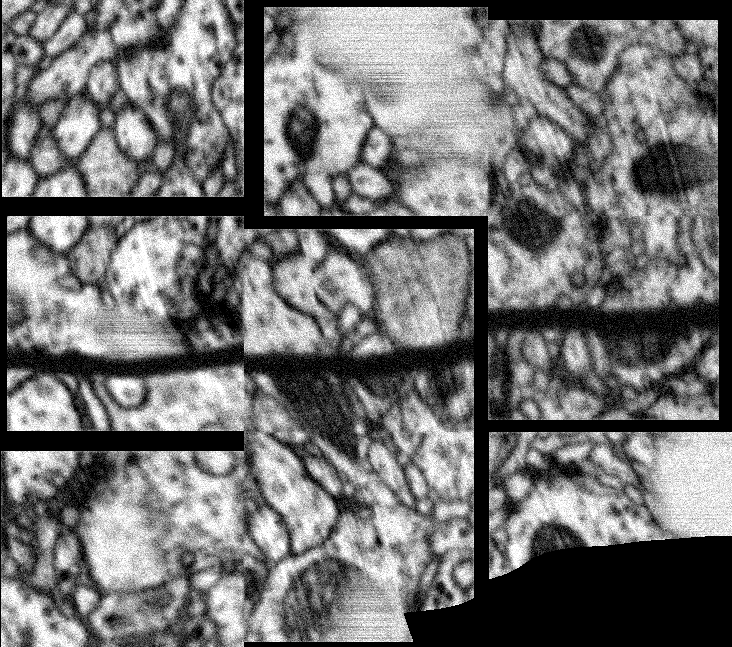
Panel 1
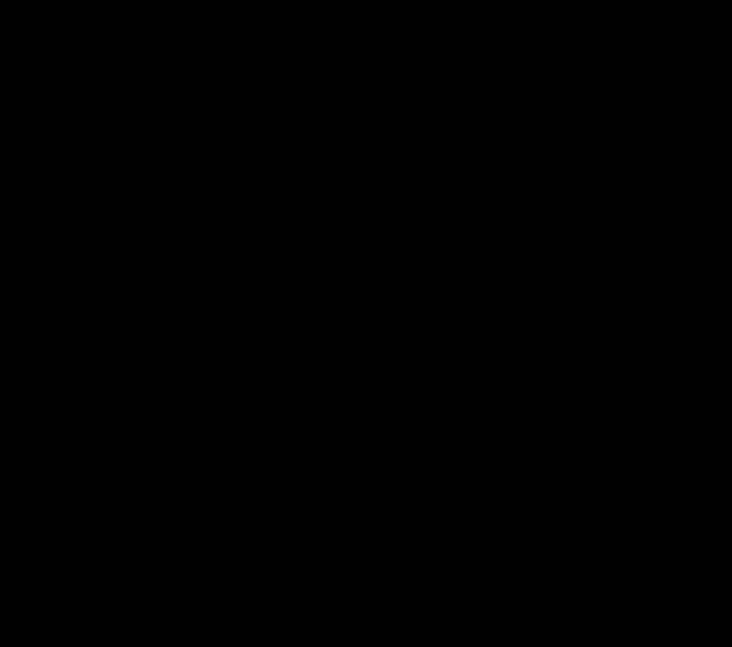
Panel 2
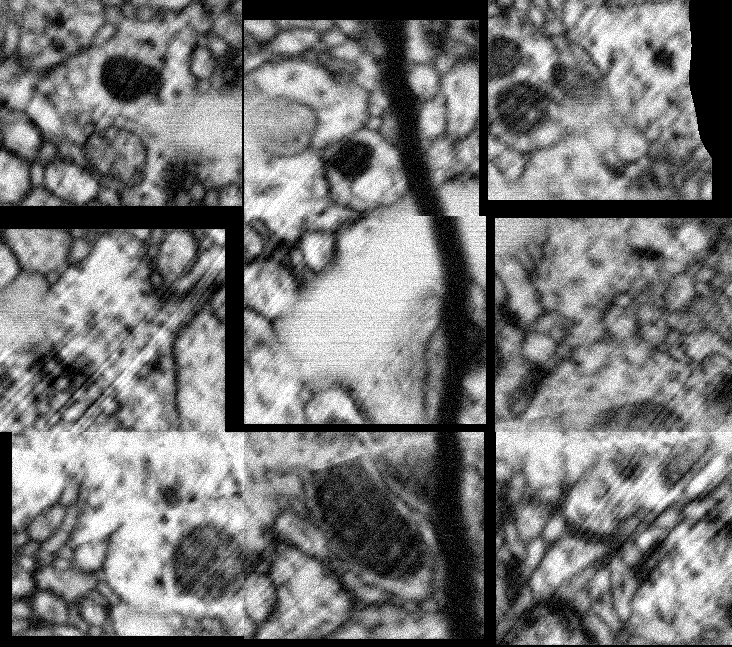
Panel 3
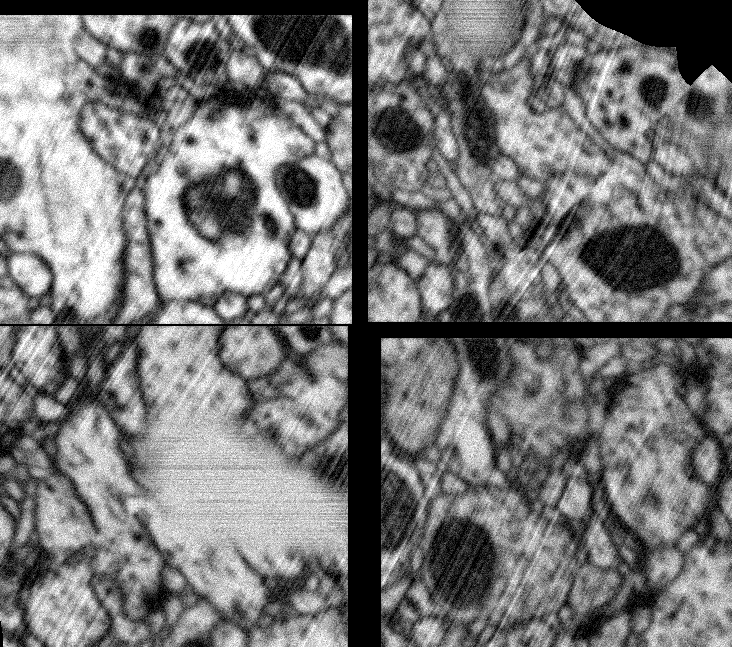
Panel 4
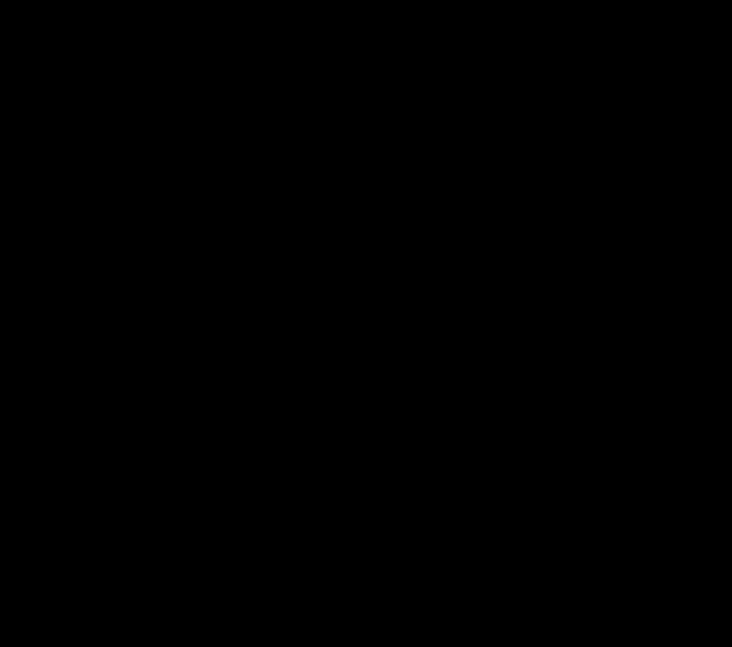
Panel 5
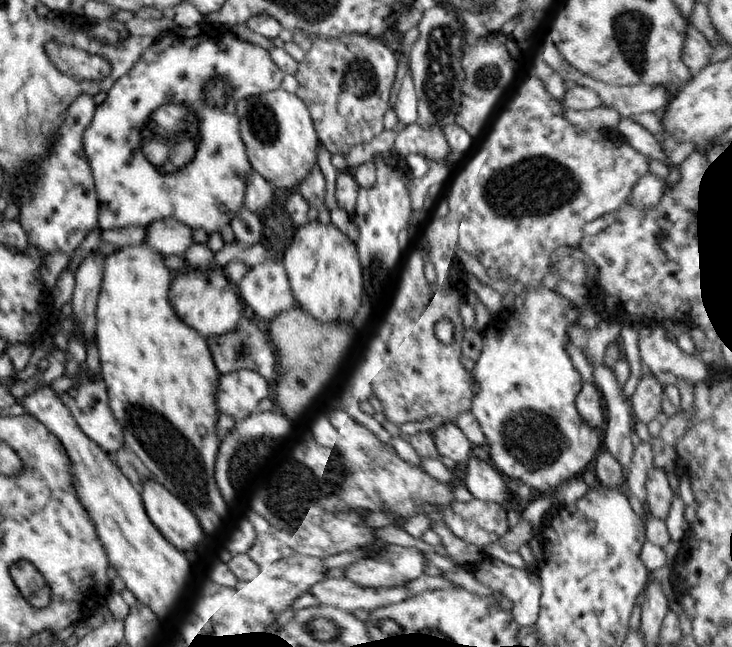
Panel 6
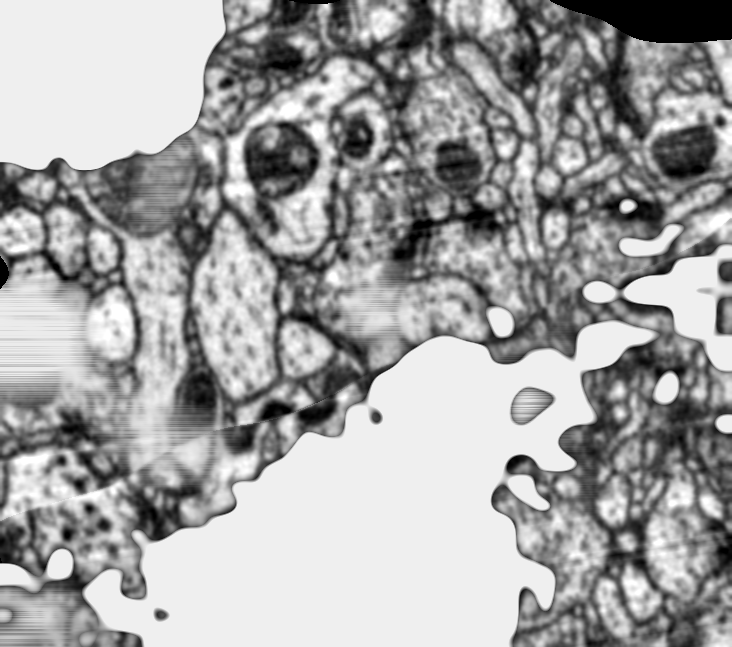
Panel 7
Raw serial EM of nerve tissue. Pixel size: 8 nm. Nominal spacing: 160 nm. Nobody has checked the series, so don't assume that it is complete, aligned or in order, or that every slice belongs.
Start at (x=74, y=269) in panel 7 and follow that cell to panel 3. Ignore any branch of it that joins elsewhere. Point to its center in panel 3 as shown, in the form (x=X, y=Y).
(x=43, y=249)

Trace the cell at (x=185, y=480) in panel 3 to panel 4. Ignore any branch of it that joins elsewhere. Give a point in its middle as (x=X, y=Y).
(x=63, y=611)

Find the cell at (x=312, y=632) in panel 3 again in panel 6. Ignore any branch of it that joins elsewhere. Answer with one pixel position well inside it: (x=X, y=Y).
(x=159, y=575)

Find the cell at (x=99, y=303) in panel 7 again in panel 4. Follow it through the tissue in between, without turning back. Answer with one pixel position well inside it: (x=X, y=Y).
(x=38, y=353)

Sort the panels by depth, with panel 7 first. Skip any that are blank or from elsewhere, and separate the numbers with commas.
7, 4, 6, 1, 3

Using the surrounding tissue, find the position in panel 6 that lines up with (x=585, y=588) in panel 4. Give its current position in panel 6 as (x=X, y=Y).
(x=466, y=523)

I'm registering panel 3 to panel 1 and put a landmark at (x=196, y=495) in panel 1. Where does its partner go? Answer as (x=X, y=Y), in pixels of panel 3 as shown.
(x=190, y=525)

